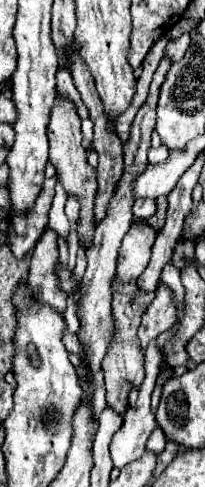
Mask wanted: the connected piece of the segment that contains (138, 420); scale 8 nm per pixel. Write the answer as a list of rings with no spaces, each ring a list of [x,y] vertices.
[[[152,340],[152,346],[148,346],[146,350],[146,362],[144,362],[144,368],[146,368],[146,378],[138,390],[138,402],[136,402],[136,408],[128,414],[124,414],[124,424],[120,426],[120,430],[112,436],[112,442],[110,442],[110,458],[114,462],[116,468],[124,468],[126,464],[138,460],[144,452],[146,452],[146,440],[150,436],[150,432],[156,428],[156,418],[154,414],[150,412],[150,394],[154,390],[154,384],[156,384],[156,378],[160,374],[160,350],[156,348],[156,340]]]

